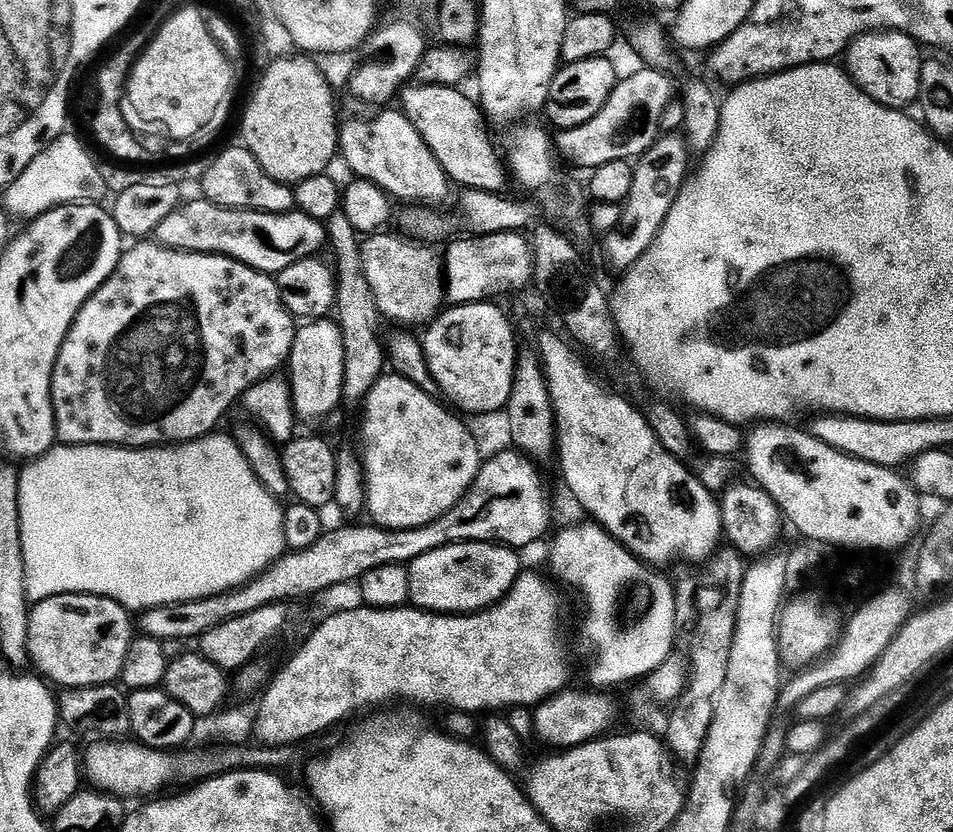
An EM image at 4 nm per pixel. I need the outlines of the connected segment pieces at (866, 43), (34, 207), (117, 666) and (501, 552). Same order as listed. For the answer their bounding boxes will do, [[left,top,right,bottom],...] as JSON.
[[846,32,922,110],[3,134,106,222],[28,592,134,689],[407,542,522,614]]

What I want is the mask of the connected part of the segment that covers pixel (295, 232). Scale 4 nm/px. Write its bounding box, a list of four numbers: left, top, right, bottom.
[155,198,318,273]

